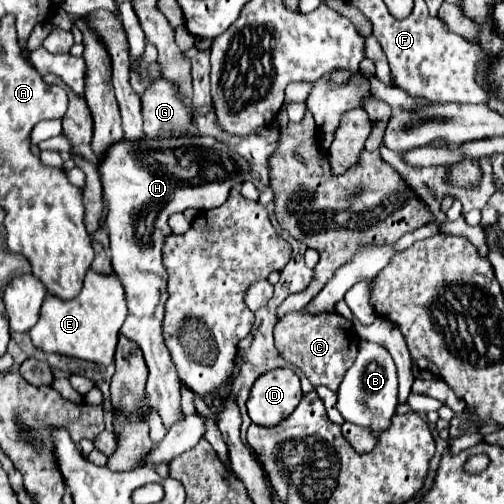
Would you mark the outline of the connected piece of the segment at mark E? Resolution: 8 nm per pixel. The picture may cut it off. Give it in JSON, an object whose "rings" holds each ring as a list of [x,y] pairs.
{"rings":[[[90,270],[84,278],[82,292],[74,300],[64,302],[56,296],[46,296],[40,310],[40,320],[30,330],[30,338],[32,344],[46,354],[62,354],[108,366],[114,362],[118,330],[124,318],[126,318],[126,298],[120,280],[114,274],[104,276]]]}

